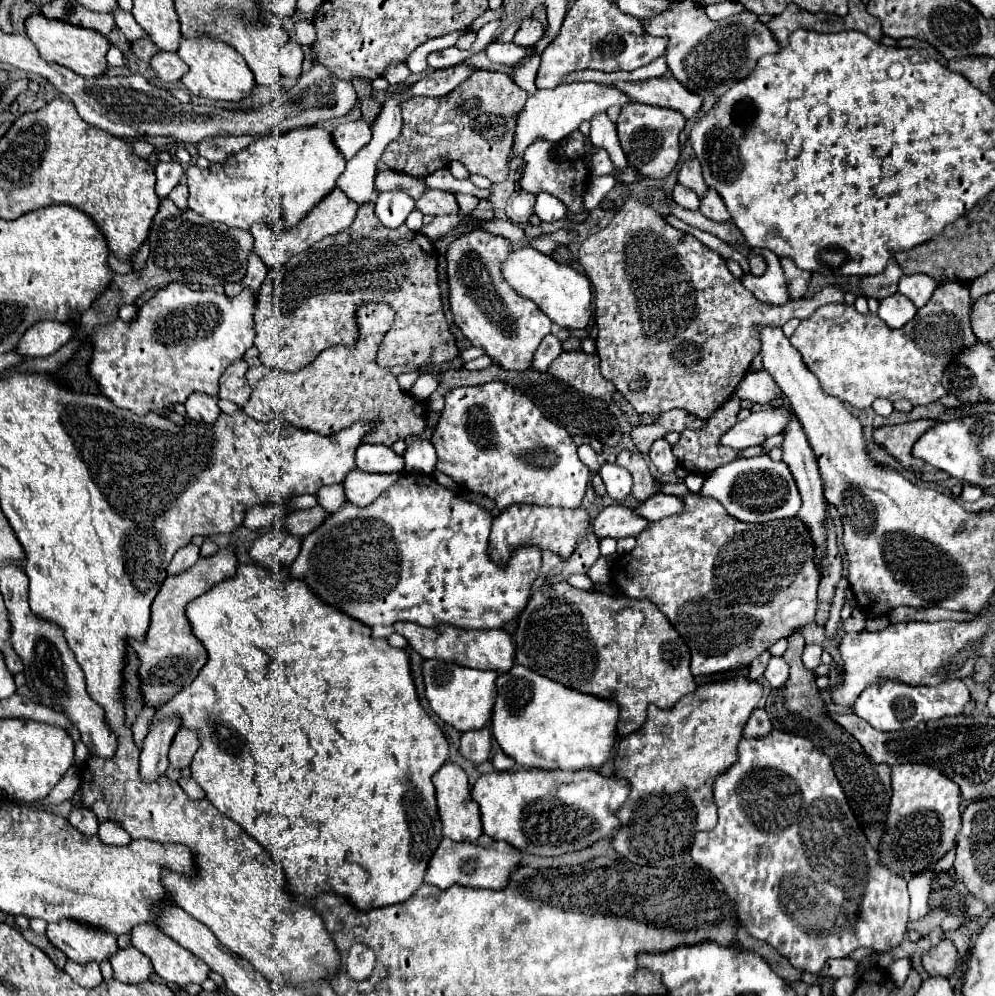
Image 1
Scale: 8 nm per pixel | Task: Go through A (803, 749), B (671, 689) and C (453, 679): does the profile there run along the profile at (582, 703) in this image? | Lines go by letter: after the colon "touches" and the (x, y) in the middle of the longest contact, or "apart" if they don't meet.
A: apart
B: touches (576, 690)
C: touches (494, 699)

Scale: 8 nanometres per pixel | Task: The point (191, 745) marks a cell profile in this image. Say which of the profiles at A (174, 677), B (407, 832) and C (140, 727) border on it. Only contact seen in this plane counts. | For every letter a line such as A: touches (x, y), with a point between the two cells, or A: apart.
A: apart
B: touches (199, 739)
C: apart

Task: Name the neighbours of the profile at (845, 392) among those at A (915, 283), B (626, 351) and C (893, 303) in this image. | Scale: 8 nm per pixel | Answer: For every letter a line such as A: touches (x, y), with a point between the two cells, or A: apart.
A: touches (929, 298)
B: touches (821, 306)
C: touches (891, 326)

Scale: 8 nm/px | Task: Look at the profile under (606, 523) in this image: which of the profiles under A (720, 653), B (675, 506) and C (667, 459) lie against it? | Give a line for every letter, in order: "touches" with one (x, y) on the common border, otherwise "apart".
A: touches (643, 530)
B: touches (640, 515)
C: apart

